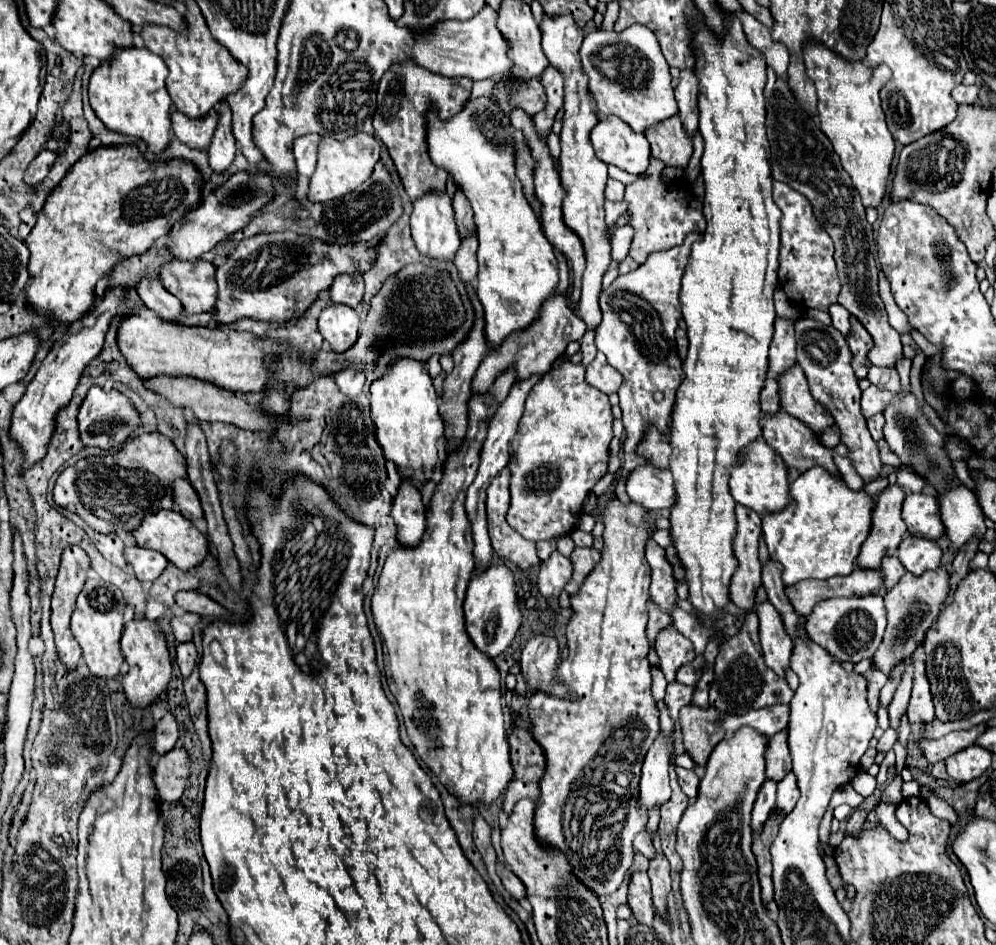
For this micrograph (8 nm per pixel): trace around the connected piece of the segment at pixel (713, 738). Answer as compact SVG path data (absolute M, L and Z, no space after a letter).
M688 704L680 710L684 748L698 768L706 766L710 752L724 738L722 730L714 730L714 726L710 726L710 718L718 718L718 712L712 706L708 710L700 710L698 706Z

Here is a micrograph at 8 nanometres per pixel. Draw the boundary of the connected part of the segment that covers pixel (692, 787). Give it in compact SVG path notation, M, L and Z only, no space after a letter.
M674 766L674 770L676 770L676 774L678 774L680 788L684 790L684 794L686 794L688 798L694 800L694 798L696 798L696 790L698 790L700 778L696 776L694 770L686 770L686 768L682 768L682 766Z

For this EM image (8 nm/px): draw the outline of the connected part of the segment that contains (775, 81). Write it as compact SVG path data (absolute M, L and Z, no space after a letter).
M768 70L764 96L766 96L766 110L768 110L766 128L768 128L768 140L770 140L772 178L786 182L794 190L810 198L818 222L830 234L836 246L834 258L838 264L838 278L842 284L838 302L852 316L856 316L874 338L874 348L868 354L870 362L884 368L896 368L896 362L902 358L902 342L900 342L900 334L888 324L888 314L878 294L876 242L872 236L872 224L866 222L860 194L854 188L846 170L842 168L830 140L820 130L818 118L812 114L806 114L806 110L800 108L800 102L788 88L788 80L782 80L774 74L774 70Z

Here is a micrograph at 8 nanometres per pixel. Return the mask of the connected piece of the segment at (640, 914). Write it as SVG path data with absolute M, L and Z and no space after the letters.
M636 872L630 878L630 890L628 890L628 904L632 908L632 916L646 926L652 926L654 920L654 908L650 898L650 878L646 872Z

